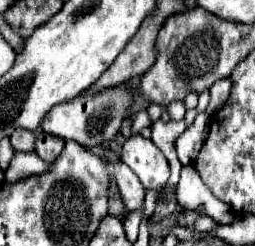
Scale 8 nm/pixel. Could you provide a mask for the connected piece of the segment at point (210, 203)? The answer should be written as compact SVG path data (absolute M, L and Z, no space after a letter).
M192 165L182 167L180 183L176 187L176 203L180 209L190 209L190 211L200 209L200 213L214 219L216 223L234 221L232 209L224 205L220 199L216 199L212 191L208 191L208 187L204 187L204 181L200 179L200 175L194 171Z

